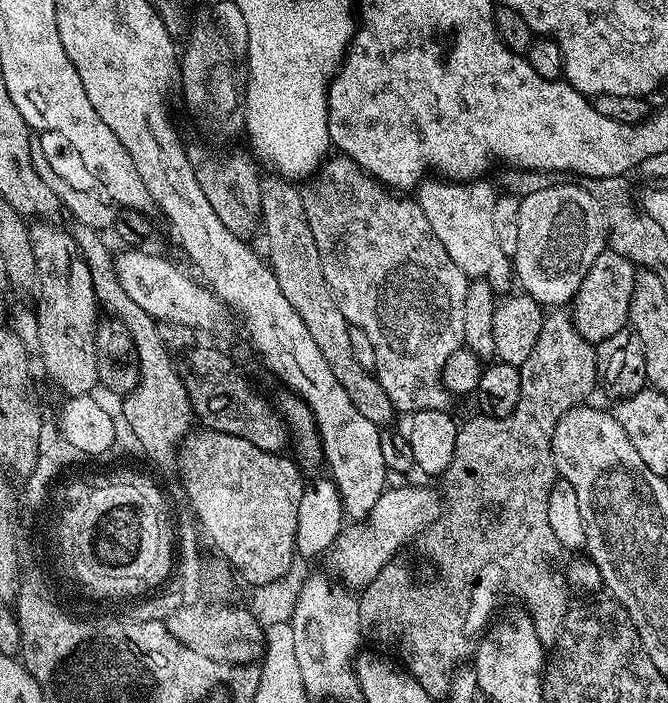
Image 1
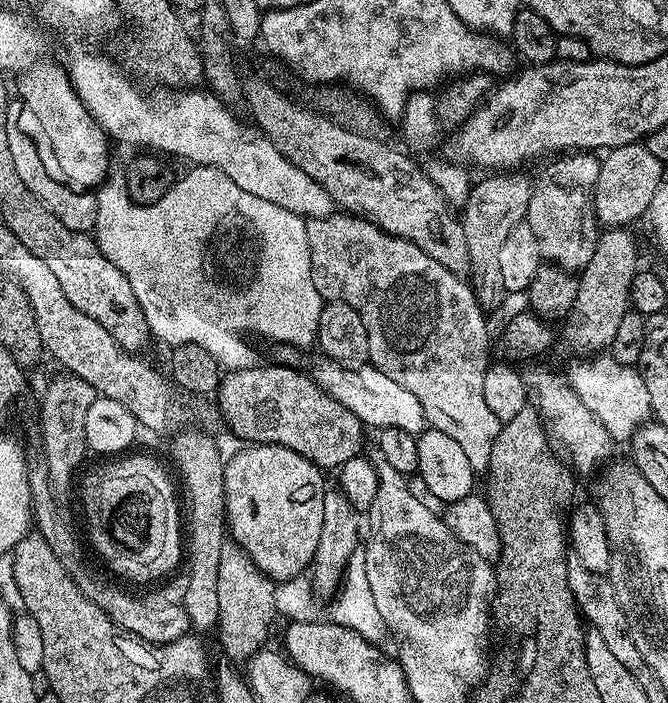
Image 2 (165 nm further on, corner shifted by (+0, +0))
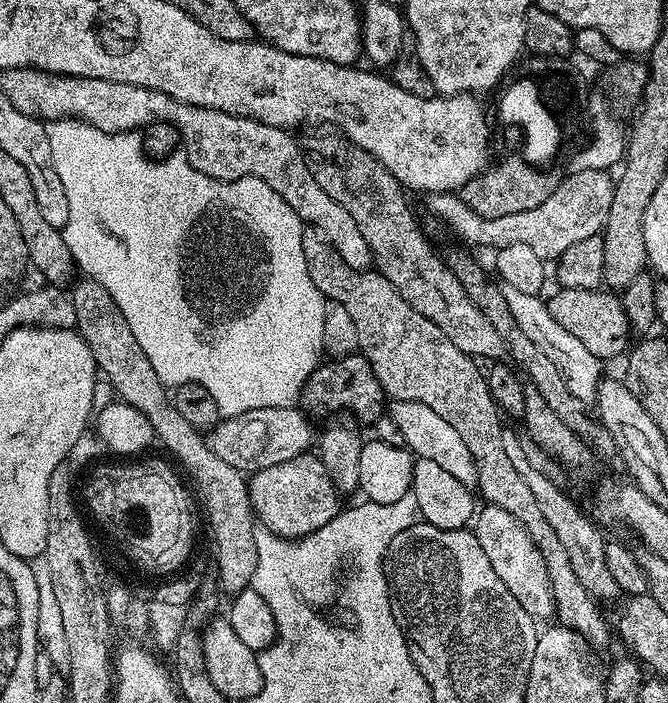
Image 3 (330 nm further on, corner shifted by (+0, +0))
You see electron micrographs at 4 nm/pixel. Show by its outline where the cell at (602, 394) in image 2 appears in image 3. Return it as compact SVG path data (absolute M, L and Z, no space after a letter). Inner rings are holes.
M502 286L501 289L516 324L530 338L530 342L539 344L542 350L546 350L546 354L550 354L550 362L558 366L570 394L585 402L595 401L596 391L602 379L600 373L602 361L594 354L590 354L590 350L586 350L586 346L582 346L582 342L578 342L574 334L568 333L563 326L558 326L543 297L519 293L514 286Z

